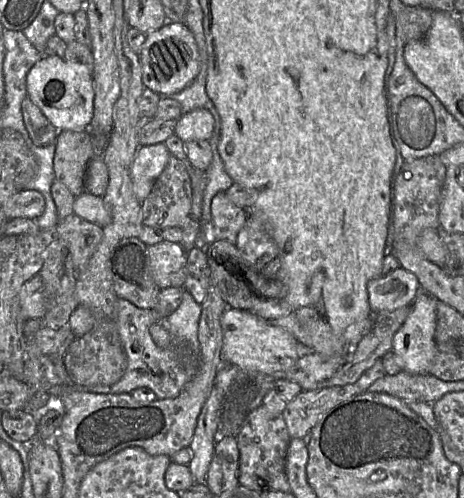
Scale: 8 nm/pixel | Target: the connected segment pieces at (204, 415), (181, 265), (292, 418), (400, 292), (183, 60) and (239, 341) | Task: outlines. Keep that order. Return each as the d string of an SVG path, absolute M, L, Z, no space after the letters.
M216 383L199 414L195 432L189 445L192 459L188 464L195 482L204 482L217 441L217 415L220 398Z
M162 241L147 246L149 271L160 290L182 287L186 279L187 251L180 243Z
M356 383L302 390L286 403L282 412L290 437L302 439L311 431L324 412L361 393Z
M403 267L367 284L369 304L374 314L411 305L421 291L417 277Z
M167 22L161 28L147 33L138 56L143 85L160 96L180 92L196 78L199 72L198 47L192 32L183 22Z
M227 308L220 323L223 333L220 351L222 364L247 371L276 374L293 366L302 354L302 345L292 334L249 311Z

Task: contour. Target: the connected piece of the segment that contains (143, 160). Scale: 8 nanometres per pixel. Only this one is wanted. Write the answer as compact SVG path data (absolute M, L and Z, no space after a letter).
M164 143L140 146L131 167L134 193L140 203L150 194L153 185L165 169L170 152Z

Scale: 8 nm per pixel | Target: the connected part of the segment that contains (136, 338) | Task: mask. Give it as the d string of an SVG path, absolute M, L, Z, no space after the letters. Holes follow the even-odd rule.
M185 289L180 305L165 320L161 320L154 310L138 308L129 301L118 298L115 323L126 355L125 372L112 385L77 387L76 390L98 394L130 394L137 388L145 387L154 392L156 400L177 397L201 369L201 350L198 340L200 316L201 304L198 304ZM155 323L161 323L170 332L172 341L169 347L159 348L154 343L149 328Z

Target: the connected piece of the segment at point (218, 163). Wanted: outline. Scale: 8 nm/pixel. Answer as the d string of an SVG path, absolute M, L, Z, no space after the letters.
M221 122L214 125L213 134L209 139L209 144L212 151L212 161L208 169L205 171L205 189L202 203L202 222L210 222L211 203L213 197L222 191L229 189L234 183L231 177L227 174L224 163L218 152L218 143L221 133Z

